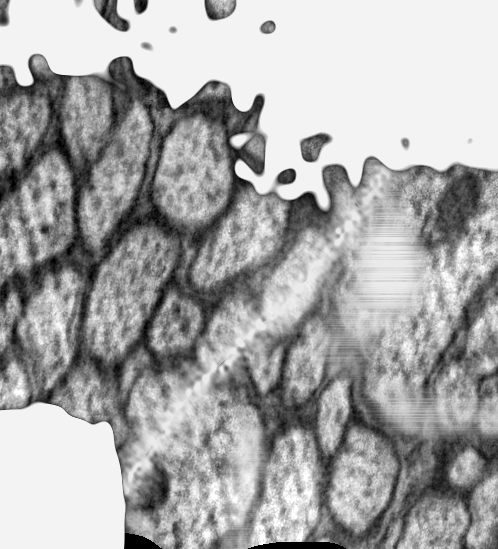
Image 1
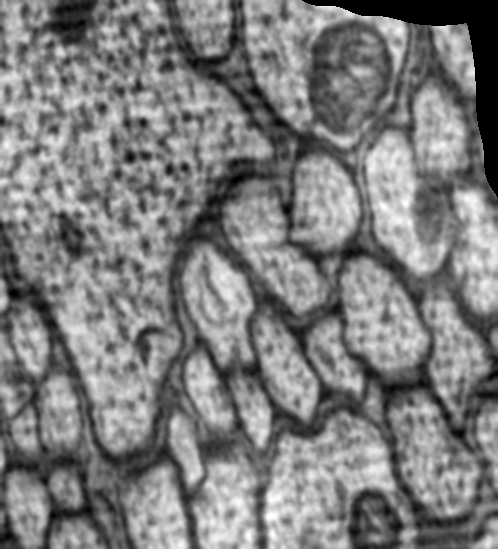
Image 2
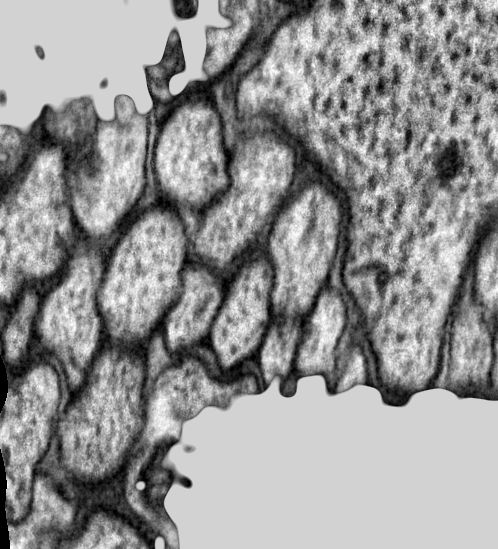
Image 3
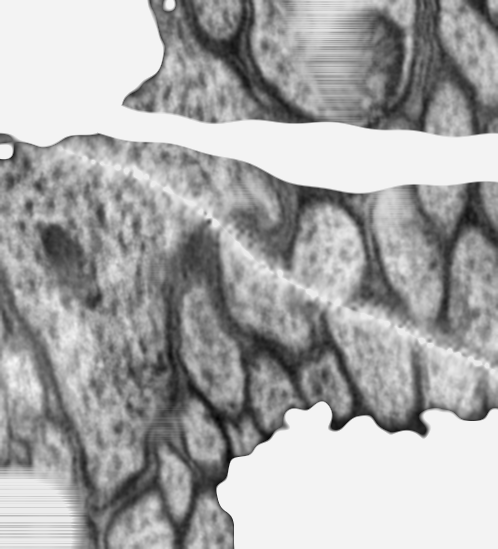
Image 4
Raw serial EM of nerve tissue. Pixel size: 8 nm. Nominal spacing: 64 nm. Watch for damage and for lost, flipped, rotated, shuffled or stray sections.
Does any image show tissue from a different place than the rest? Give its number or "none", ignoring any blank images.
none

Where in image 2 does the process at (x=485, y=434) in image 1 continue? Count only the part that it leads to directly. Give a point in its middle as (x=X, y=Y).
(x=23, y=430)

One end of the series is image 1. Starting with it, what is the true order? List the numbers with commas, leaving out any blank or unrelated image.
1, 4, 3, 2

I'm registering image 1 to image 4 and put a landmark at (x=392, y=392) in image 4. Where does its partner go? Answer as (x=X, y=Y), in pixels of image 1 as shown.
(x=108, y=322)

